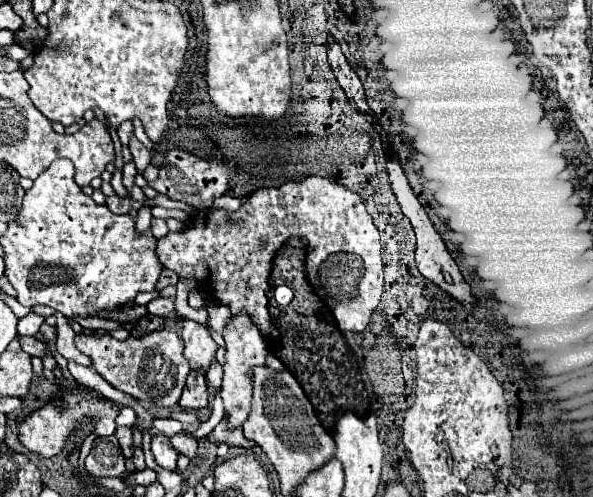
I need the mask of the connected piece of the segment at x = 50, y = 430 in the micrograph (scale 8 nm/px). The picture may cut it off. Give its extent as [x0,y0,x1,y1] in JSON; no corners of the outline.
[19,389,119,457]

